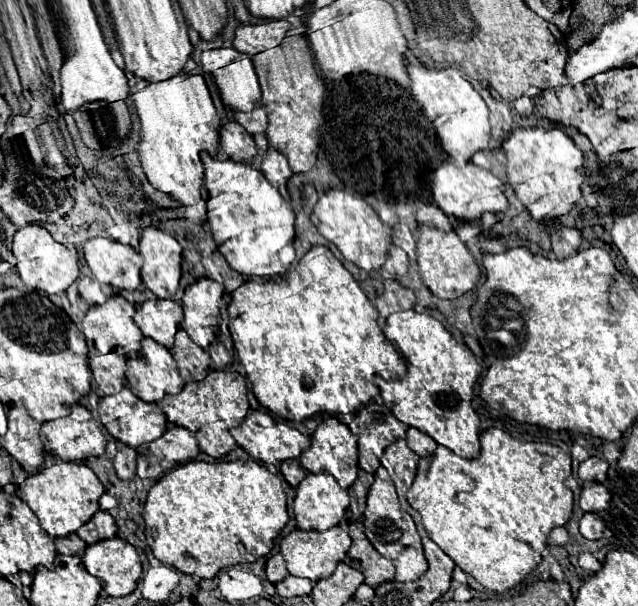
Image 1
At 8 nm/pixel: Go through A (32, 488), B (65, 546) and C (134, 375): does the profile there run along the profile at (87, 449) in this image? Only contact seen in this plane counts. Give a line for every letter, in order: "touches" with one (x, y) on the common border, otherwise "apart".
A: touches (72, 461)
B: apart
C: apart

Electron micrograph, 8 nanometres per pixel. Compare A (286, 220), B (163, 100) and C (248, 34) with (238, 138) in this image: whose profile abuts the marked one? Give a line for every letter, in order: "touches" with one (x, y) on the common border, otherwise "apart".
A: touches (237, 161)
B: touches (219, 137)
C: apart

